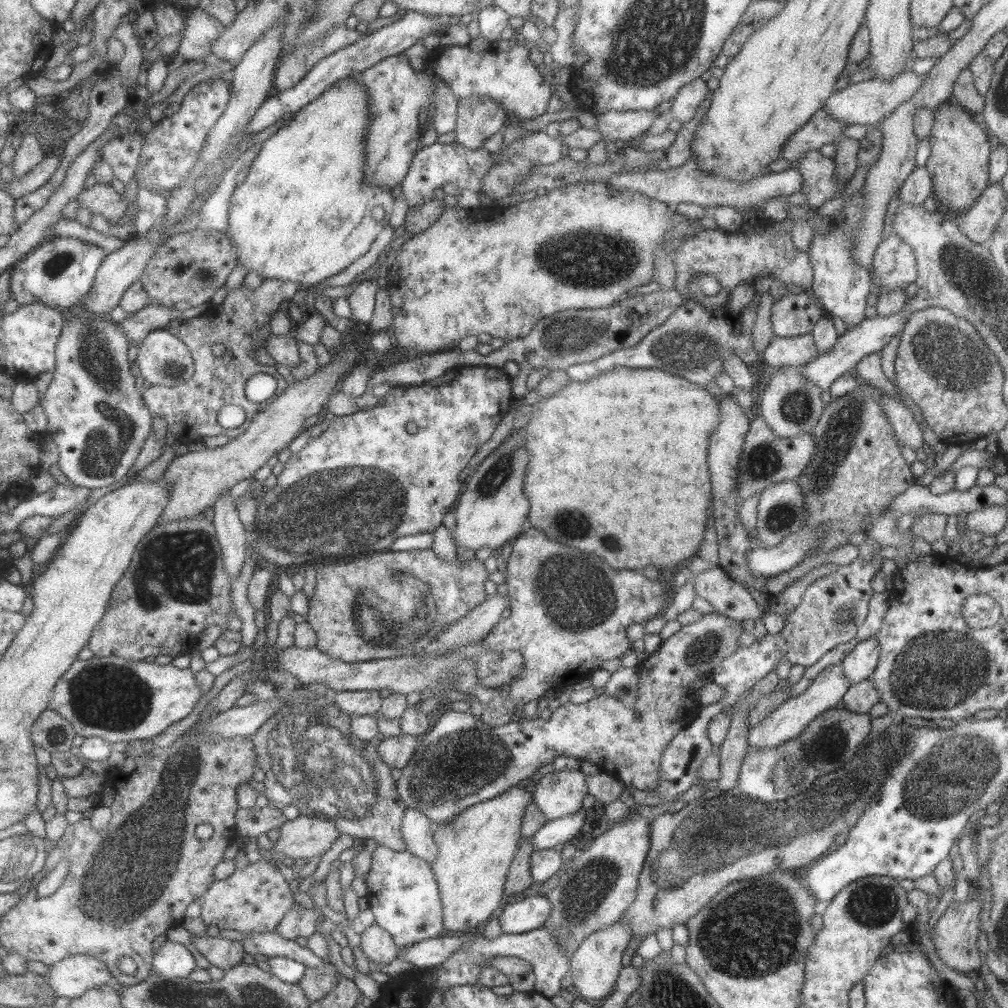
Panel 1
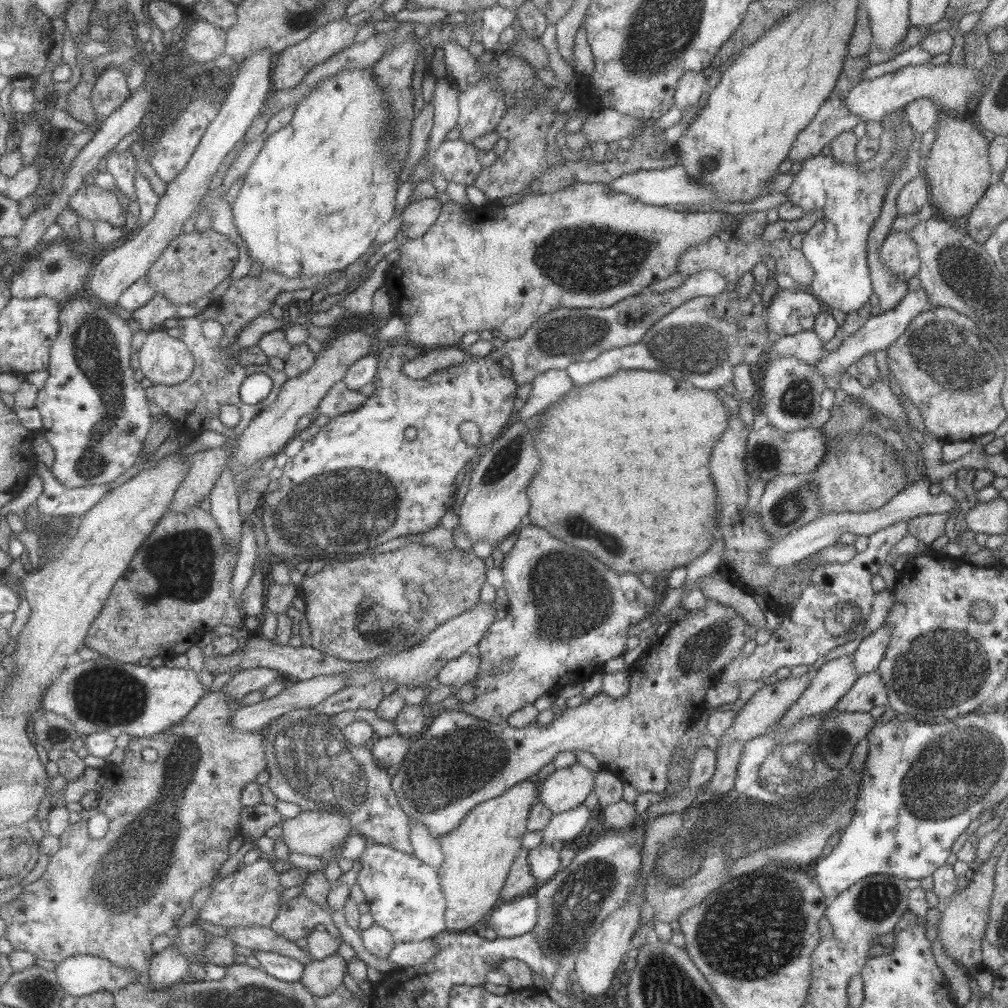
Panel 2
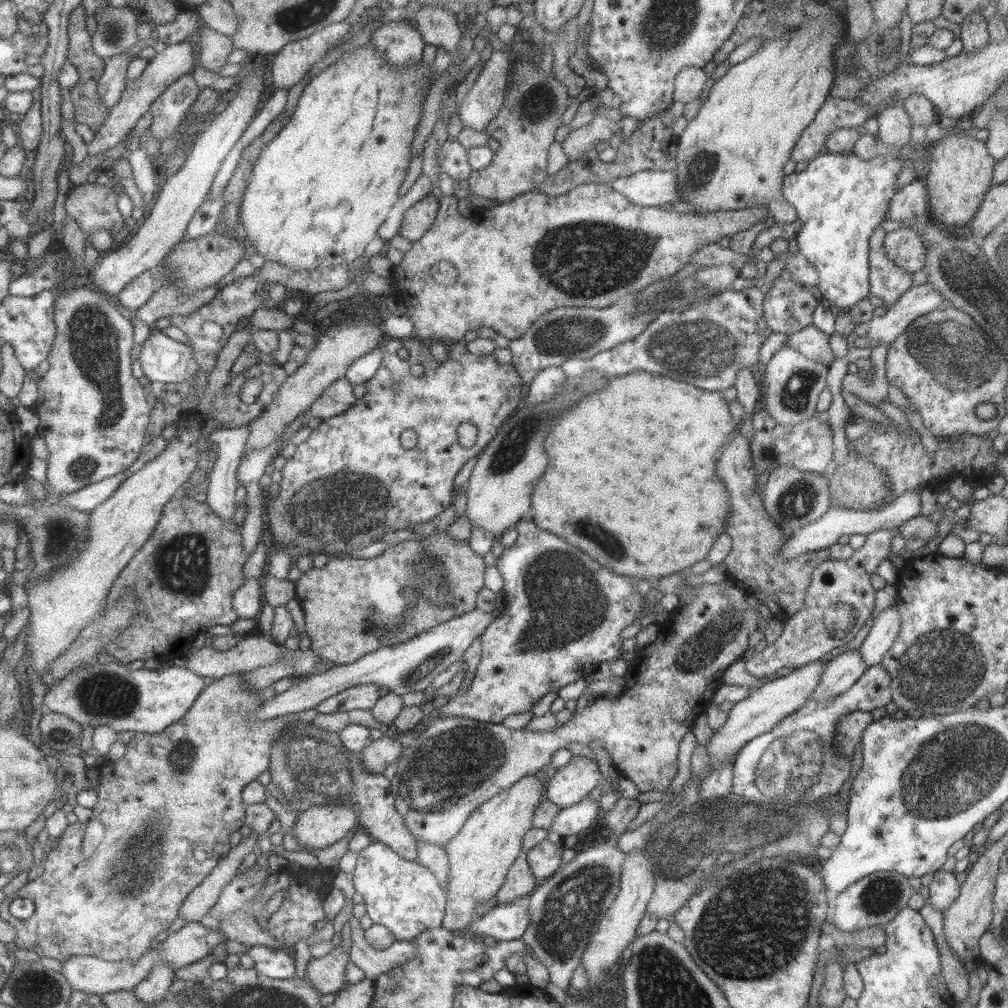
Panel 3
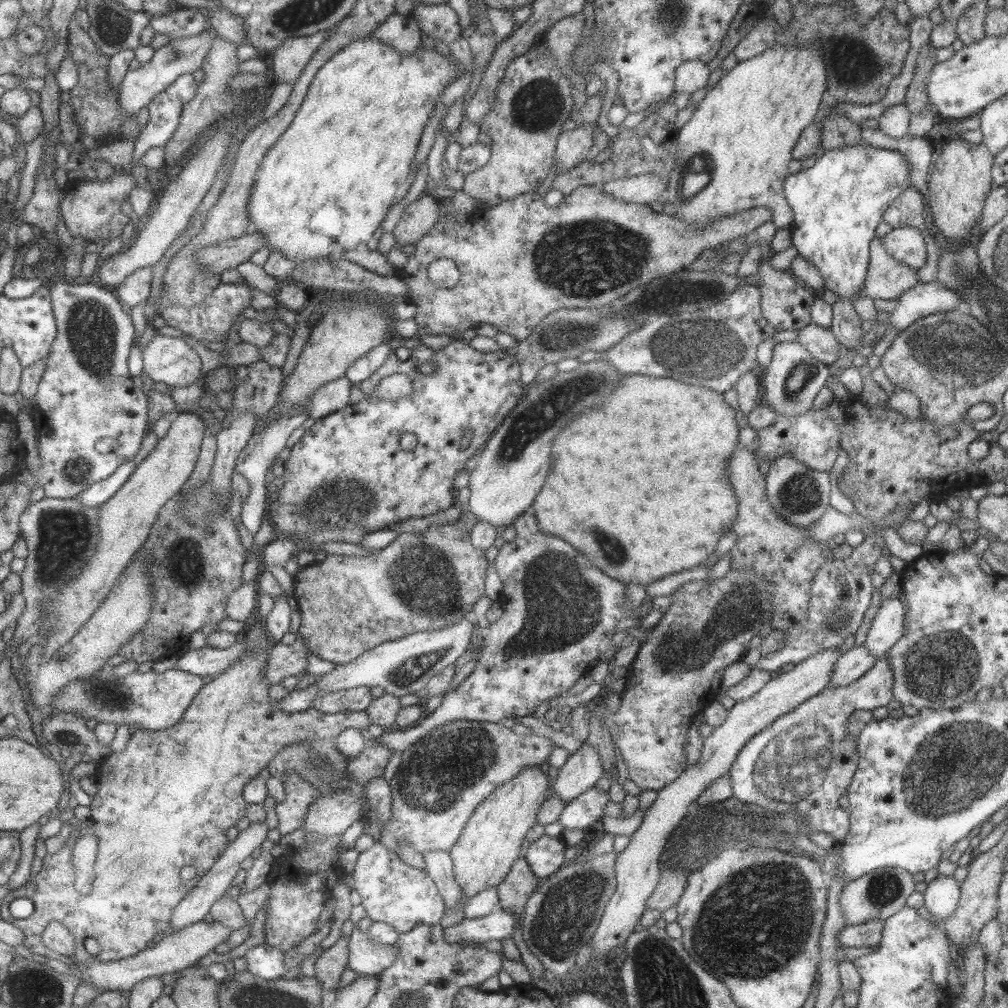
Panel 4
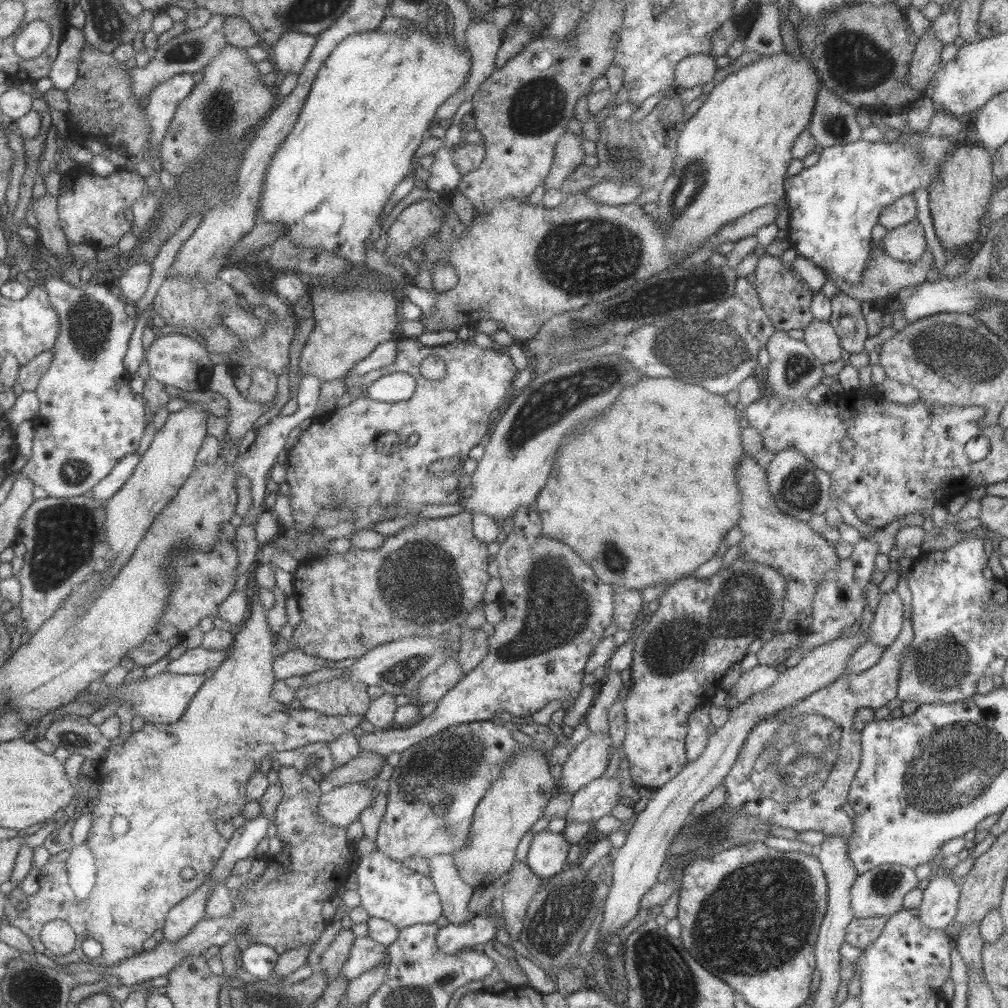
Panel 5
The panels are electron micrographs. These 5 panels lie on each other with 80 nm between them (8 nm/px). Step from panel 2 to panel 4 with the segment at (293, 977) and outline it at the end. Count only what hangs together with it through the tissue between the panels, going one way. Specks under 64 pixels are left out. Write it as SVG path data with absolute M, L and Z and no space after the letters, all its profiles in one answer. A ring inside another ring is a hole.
M264 943L253 946L244 956L246 971L261 979L277 979L287 972L283 967L283 952Z

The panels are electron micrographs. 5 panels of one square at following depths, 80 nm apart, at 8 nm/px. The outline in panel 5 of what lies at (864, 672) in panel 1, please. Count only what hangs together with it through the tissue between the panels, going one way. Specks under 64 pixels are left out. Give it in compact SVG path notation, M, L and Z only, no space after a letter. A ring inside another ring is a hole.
M897 591L880 593L877 607L869 626L868 640L887 648L900 633L903 606Z

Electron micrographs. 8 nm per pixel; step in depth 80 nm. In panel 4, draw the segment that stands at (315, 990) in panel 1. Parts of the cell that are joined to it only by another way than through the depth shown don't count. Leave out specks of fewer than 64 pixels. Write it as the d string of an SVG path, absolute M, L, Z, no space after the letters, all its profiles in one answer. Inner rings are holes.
M348 937L340 938L327 948L314 962L314 976L323 989L333 989L348 961Z

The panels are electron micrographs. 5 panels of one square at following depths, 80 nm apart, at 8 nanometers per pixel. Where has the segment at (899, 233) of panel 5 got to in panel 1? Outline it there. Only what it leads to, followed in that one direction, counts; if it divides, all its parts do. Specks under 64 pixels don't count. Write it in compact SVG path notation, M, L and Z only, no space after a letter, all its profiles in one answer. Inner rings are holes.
M889 233L875 249L872 256L872 266L869 269L872 278L873 294L879 294L881 291L891 290L895 287L905 288L911 282L916 280L917 267L913 249L902 241L895 233Z

